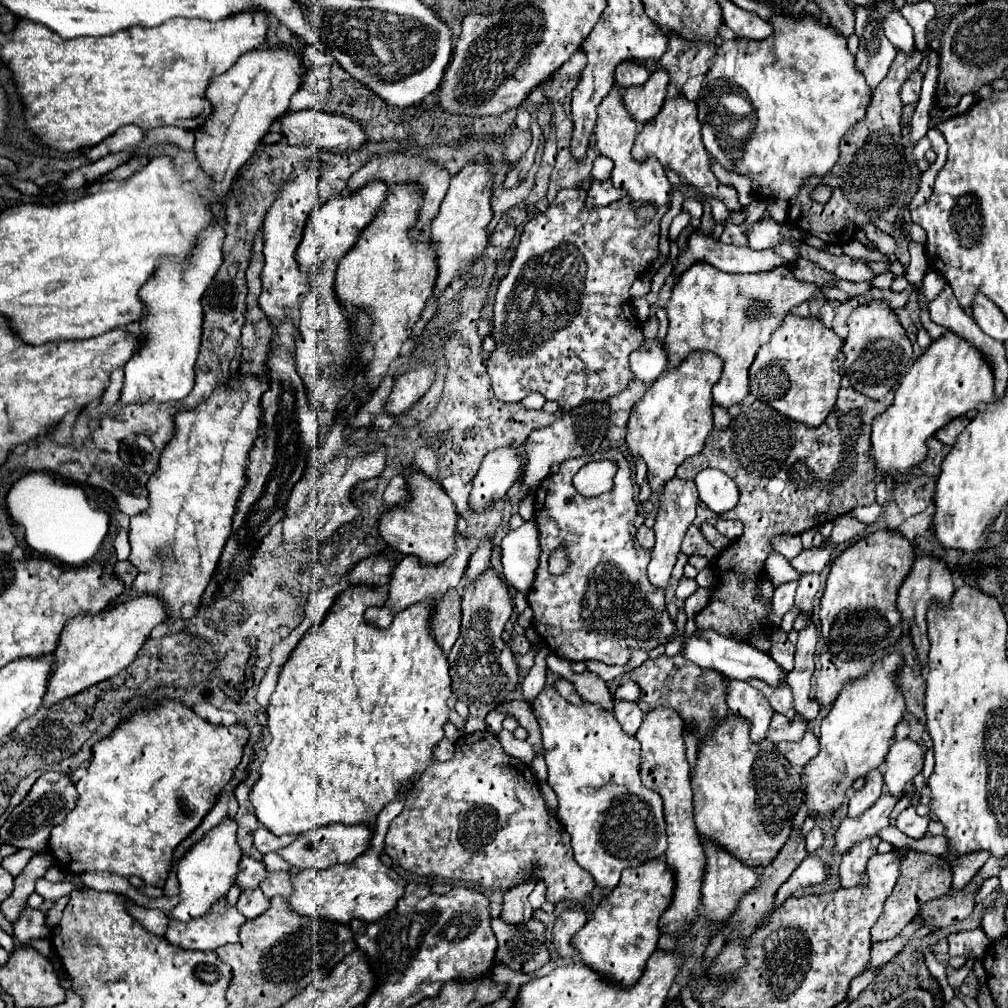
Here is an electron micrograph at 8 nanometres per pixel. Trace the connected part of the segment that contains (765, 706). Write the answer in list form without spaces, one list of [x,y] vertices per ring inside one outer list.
[[[724,678],[724,686],[726,686],[726,704],[730,712],[734,716],[746,718],[752,724],[750,738],[754,742],[760,742],[762,738],[766,738],[766,730],[768,730],[774,710],[764,698],[764,694],[752,688],[750,684],[732,680],[732,678]]]

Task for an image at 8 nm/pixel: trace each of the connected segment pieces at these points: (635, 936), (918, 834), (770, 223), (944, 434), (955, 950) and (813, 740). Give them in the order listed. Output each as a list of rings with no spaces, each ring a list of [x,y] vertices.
[[[654,858],[650,862],[640,864],[638,868],[626,868],[622,872],[622,878],[620,878],[618,886],[598,904],[598,908],[592,912],[592,918],[574,936],[572,944],[580,952],[582,962],[590,964],[592,968],[596,968],[596,972],[612,978],[620,986],[632,986],[632,984],[636,984],[636,980],[642,976],[642,972],[646,968],[648,958],[654,954],[654,950],[658,946],[658,938],[660,938],[658,920],[660,920],[662,912],[672,902],[674,884],[676,884],[674,872],[668,868],[668,864],[664,862],[664,858]]]
[[[908,806],[906,810],[902,810],[898,814],[896,828],[900,832],[904,832],[906,836],[910,836],[910,838],[922,838],[926,834],[926,830],[928,830],[928,822],[930,822],[928,816],[922,818],[922,816],[916,814],[916,808],[914,806]]]
[[[764,216],[758,222],[754,222],[754,226],[746,232],[746,236],[748,236],[748,246],[754,250],[774,248],[782,242],[780,224],[770,216]]]
[[[960,416],[960,418],[954,418],[954,420],[950,420],[944,428],[940,428],[934,436],[942,442],[942,444],[948,444],[948,446],[952,446],[952,442],[956,440],[956,436],[960,434],[960,430],[964,430],[964,426],[968,424],[968,418],[966,416]]]
[[[982,928],[950,934],[948,940],[950,940],[950,956],[982,958],[990,944],[990,940]]]
[[[806,730],[800,742],[780,742],[778,750],[792,762],[794,766],[804,766],[818,754],[818,738],[812,730]]]

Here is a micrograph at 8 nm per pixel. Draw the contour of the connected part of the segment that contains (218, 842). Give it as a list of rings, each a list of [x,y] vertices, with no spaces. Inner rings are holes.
[[[228,816],[218,826],[208,830],[208,834],[204,834],[194,846],[190,846],[190,850],[178,860],[176,872],[180,880],[180,902],[172,910],[172,916],[176,920],[188,922],[192,918],[206,914],[212,902],[220,900],[236,880],[236,874],[240,872],[238,870],[240,856],[242,850],[236,842],[236,822]]]

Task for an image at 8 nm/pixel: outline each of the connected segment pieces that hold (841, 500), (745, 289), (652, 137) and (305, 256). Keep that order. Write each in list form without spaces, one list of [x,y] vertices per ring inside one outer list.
[[[848,386],[840,388],[836,406],[828,414],[828,418],[820,426],[810,428],[786,418],[766,402],[760,400],[744,402],[742,412],[736,418],[732,418],[728,428],[724,430],[714,428],[706,438],[704,450],[678,466],[676,476],[680,476],[682,480],[694,480],[698,472],[706,468],[718,468],[736,482],[740,492],[740,502],[732,510],[724,512],[722,518],[740,520],[744,524],[744,534],[736,542],[732,542],[730,548],[726,548],[714,564],[720,584],[714,588],[710,604],[696,616],[696,624],[700,630],[710,628],[726,636],[734,632],[738,640],[746,640],[760,650],[768,650],[770,642],[766,638],[768,626],[764,624],[764,618],[770,612],[770,606],[758,600],[756,582],[762,576],[764,560],[768,558],[770,552],[774,552],[770,538],[776,534],[800,534],[806,528],[816,528],[824,522],[832,522],[834,518],[852,512],[856,506],[870,506],[874,502],[876,468],[874,460],[870,458],[870,428],[872,420],[880,416],[884,410],[886,406],[882,402],[872,400],[854,390],[852,386]]]
[[[696,262],[690,268],[686,268],[672,288],[672,296],[668,300],[666,312],[668,312],[668,336],[666,336],[666,348],[668,348],[668,368],[676,368],[688,352],[694,350],[710,350],[722,358],[722,376],[718,384],[714,386],[714,402],[730,408],[732,404],[742,404],[748,390],[748,368],[754,362],[756,350],[768,342],[776,326],[784,320],[784,316],[790,312],[790,308],[810,300],[816,286],[808,282],[800,282],[794,278],[790,268],[770,270],[770,274],[726,274],[720,272],[714,266],[708,266],[706,262]]]
[[[678,94],[674,98],[668,98],[662,106],[662,110],[648,122],[648,124],[640,124],[638,126],[638,134],[634,140],[634,148],[632,148],[632,156],[636,160],[644,160],[646,156],[654,154],[664,166],[670,166],[674,172],[680,174],[682,182],[696,186],[698,190],[716,190],[716,194],[708,192],[710,196],[716,196],[722,202],[730,202],[728,210],[736,212],[740,210],[740,202],[738,202],[738,194],[732,186],[726,186],[722,182],[718,182],[718,178],[712,174],[710,168],[710,156],[706,152],[706,148],[702,146],[702,138],[700,138],[700,122],[698,122],[698,110],[696,110],[696,102],[688,100],[684,94]]]
[[[374,180],[368,186],[358,188],[356,192],[342,192],[334,198],[330,198],[326,204],[320,204],[316,210],[312,210],[306,226],[304,226],[304,236],[302,242],[296,250],[296,260],[300,264],[300,270],[304,276],[308,276],[316,266],[320,266],[326,258],[340,260],[348,250],[356,244],[356,238],[372,222],[376,212],[380,210],[384,198],[386,198],[388,186],[382,180]]]

